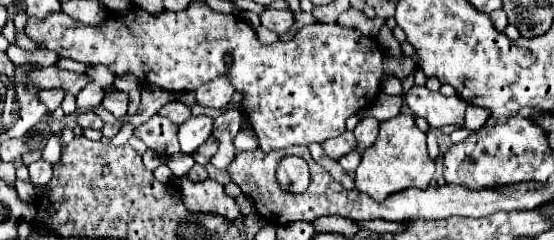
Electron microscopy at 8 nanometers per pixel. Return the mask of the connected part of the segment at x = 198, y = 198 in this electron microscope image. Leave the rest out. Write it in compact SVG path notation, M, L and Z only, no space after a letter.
M183 177L181 179L181 197L189 211L217 213L229 221L235 221L237 217L241 217L241 211L239 211L235 199L229 197L223 191L223 185L213 179L191 181L191 179Z

